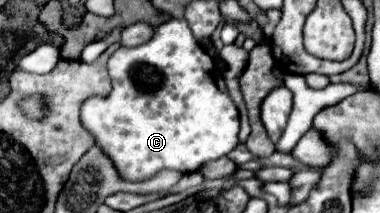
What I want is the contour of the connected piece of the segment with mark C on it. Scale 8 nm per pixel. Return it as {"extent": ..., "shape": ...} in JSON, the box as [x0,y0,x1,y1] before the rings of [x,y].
{"extent":[80,18,238,182],"shape":[[[170,18],[168,22],[160,24],[158,28],[154,28],[154,36],[136,46],[136,48],[118,48],[110,60],[108,60],[108,74],[110,74],[110,80],[112,80],[112,90],[108,96],[92,96],[88,98],[84,104],[82,104],[82,112],[80,112],[80,120],[86,128],[86,132],[90,132],[94,136],[94,142],[96,146],[100,146],[104,150],[104,154],[112,160],[114,168],[120,172],[120,176],[128,182],[140,182],[140,180],[148,180],[152,178],[156,172],[160,170],[176,170],[176,172],[182,172],[182,174],[188,174],[188,172],[196,172],[202,164],[210,162],[210,160],[218,160],[220,156],[226,156],[230,150],[236,148],[238,144],[238,110],[234,106],[234,102],[230,100],[228,96],[228,90],[226,90],[226,84],[224,84],[224,78],[222,74],[218,72],[216,64],[214,64],[214,58],[210,58],[206,54],[206,50],[194,40],[192,32],[190,32],[190,26],[186,20],[178,20],[178,18]]]}

